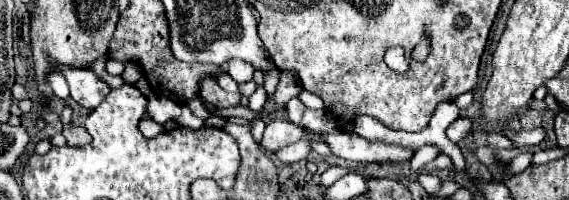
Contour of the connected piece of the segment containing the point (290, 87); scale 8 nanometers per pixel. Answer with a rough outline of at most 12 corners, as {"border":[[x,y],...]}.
{"border":[[280,72],[274,100],[266,100],[264,116],[274,114],[302,86],[292,72]]}

